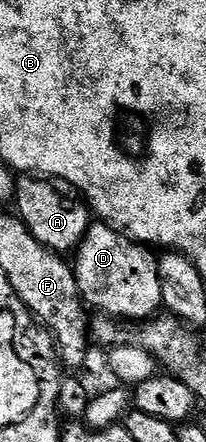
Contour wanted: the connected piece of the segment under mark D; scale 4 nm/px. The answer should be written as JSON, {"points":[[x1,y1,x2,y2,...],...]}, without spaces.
{"points":[[92,221,91,227,85,232,78,250,73,254,73,269,77,288,81,292,84,303,88,307,96,306,100,315,116,320,130,320,142,323,144,320,154,318,164,309,161,296,161,276,159,275,159,258,154,249,148,248,134,238,124,236,114,226,105,222]]}

